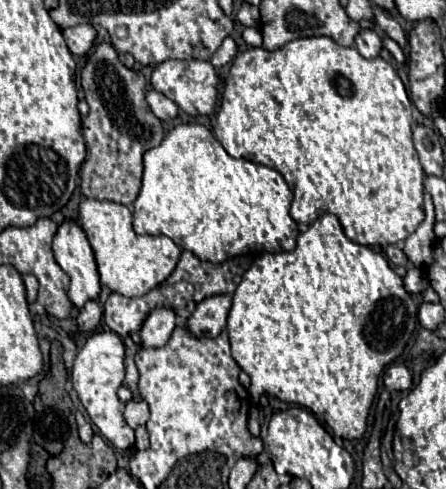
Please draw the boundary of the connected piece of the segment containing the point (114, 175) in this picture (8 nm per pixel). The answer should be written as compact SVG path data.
M106 41L100 43L100 53L88 55L80 77L86 103L90 105L90 113L82 123L88 155L80 169L80 189L86 197L106 199L130 207L142 185L144 153L158 147L166 137L160 119L150 111L144 99L146 79L140 71L126 67L114 45Z

